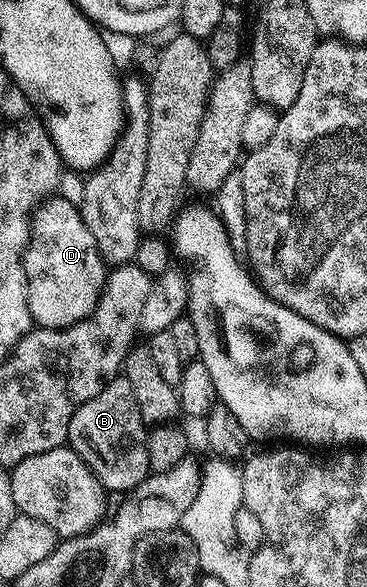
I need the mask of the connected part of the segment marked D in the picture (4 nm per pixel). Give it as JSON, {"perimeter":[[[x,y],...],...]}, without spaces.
{"perimeter":[[[55,194],[38,205],[30,221],[30,243],[26,245],[26,253],[22,256],[22,265],[26,275],[30,319],[37,327],[70,327],[92,316],[106,284],[108,265],[96,246],[96,238],[92,238],[88,226],[84,226],[84,218],[75,201],[73,204],[65,200],[62,194]]]}

